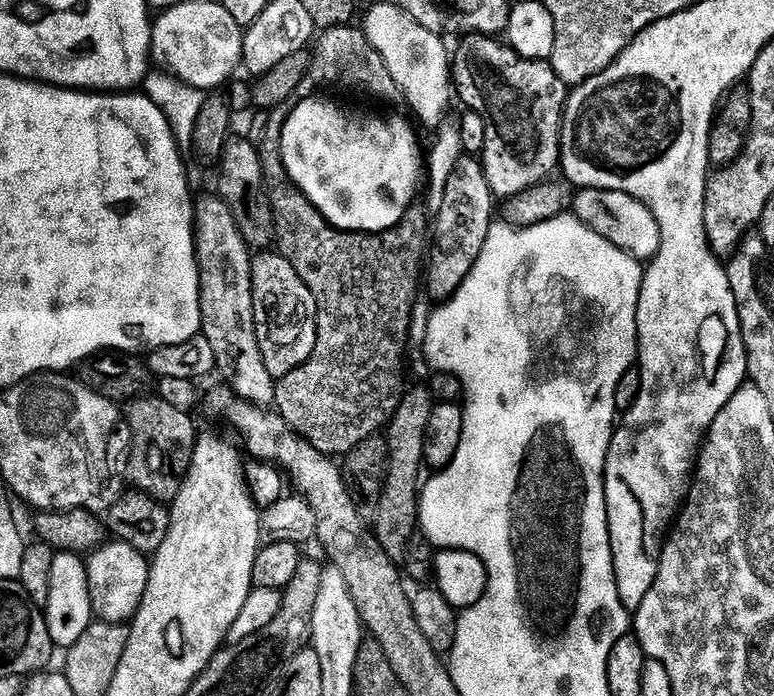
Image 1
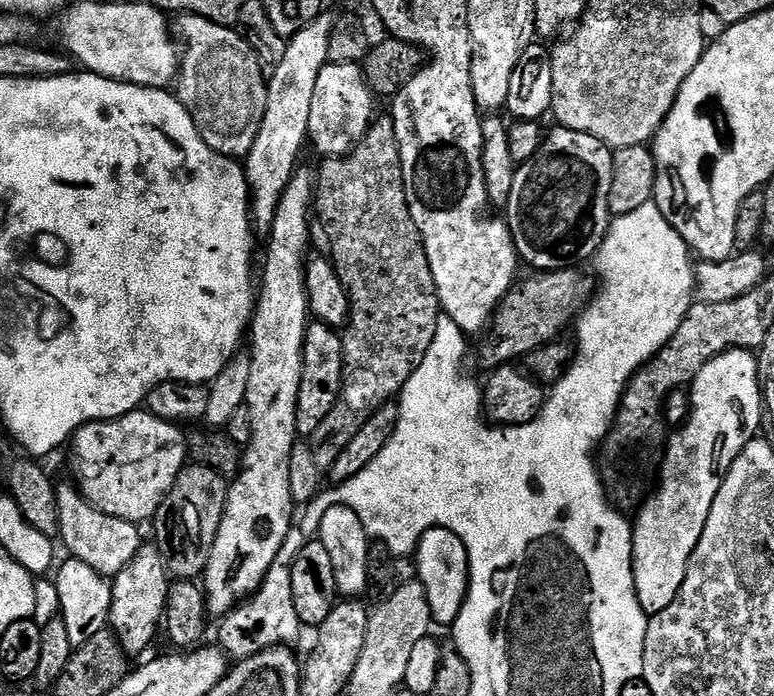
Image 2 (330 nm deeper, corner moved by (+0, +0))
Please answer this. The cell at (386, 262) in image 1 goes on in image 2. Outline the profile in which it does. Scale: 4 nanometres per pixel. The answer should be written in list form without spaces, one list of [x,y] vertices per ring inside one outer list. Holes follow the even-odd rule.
[[[391,115],[374,119],[368,132],[347,156],[328,158],[323,163],[316,172],[314,212],[320,215],[320,224],[328,235],[327,251],[350,302],[348,322],[342,332],[344,386],[340,389],[340,401],[322,418],[322,426],[318,426],[310,438],[314,462],[321,470],[331,470],[334,462],[338,462],[338,454],[350,446],[364,423],[381,406],[395,401],[414,370],[418,370],[422,358],[426,358],[426,350],[430,350],[430,342],[434,342],[434,330],[438,330],[442,309],[434,274],[430,274],[424,239],[406,202],[402,158]]]

